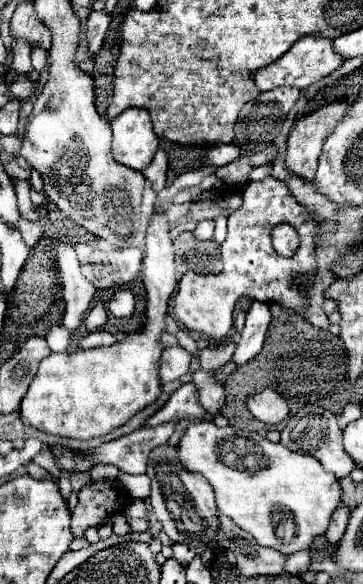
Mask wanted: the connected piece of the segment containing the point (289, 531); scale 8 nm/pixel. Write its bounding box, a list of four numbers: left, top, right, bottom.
[177,421,341,555]

